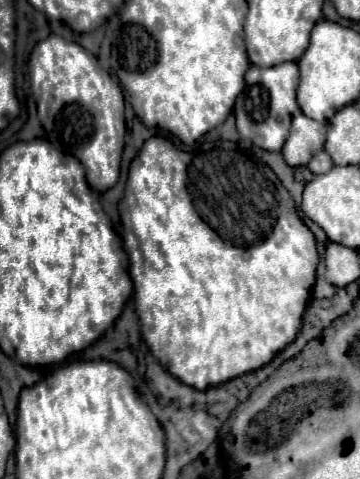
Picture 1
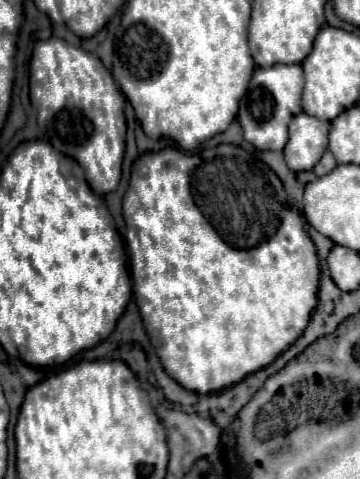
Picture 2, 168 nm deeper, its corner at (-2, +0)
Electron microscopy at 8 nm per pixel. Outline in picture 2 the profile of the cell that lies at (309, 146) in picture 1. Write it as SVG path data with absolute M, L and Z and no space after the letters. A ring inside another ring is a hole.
M305 112L297 114L289 124L289 142L285 146L285 162L293 172L313 170L327 150L329 122L317 120Z

